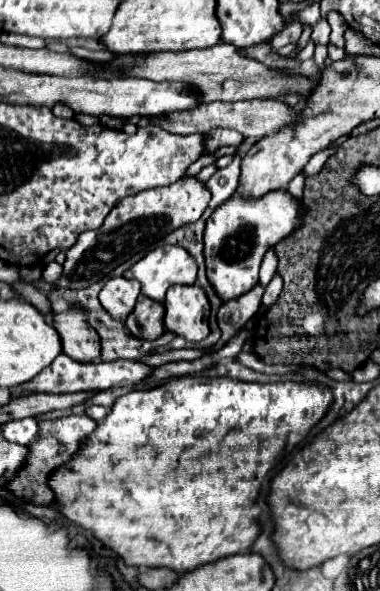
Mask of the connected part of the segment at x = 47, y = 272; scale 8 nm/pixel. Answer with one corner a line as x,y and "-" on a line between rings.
50,262
50,264
46,264
46,268
42,270
42,278
44,278
46,282
58,282
60,276
62,276
62,266
60,266
58,262

